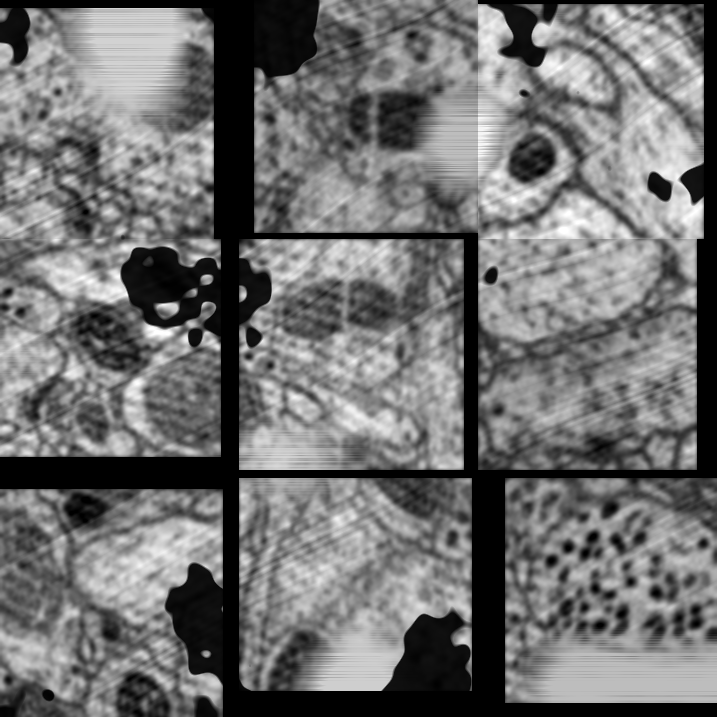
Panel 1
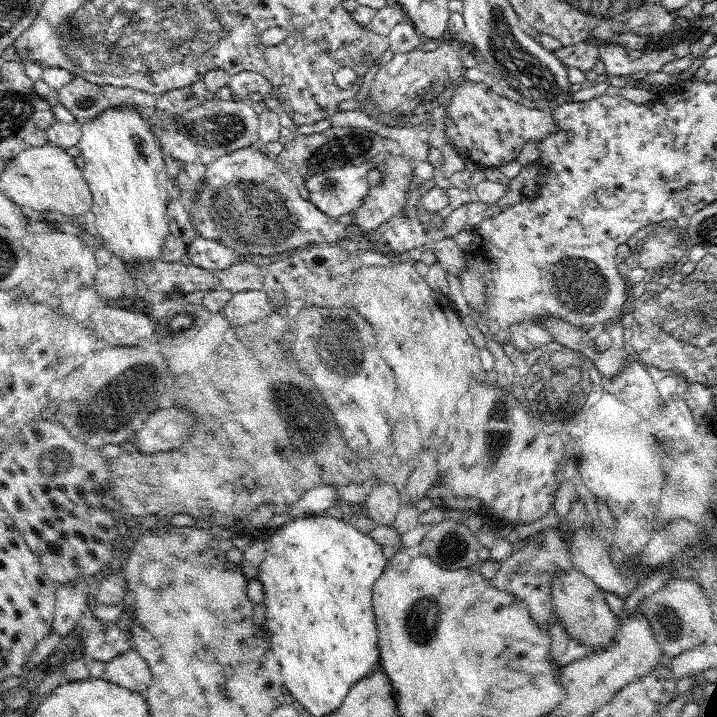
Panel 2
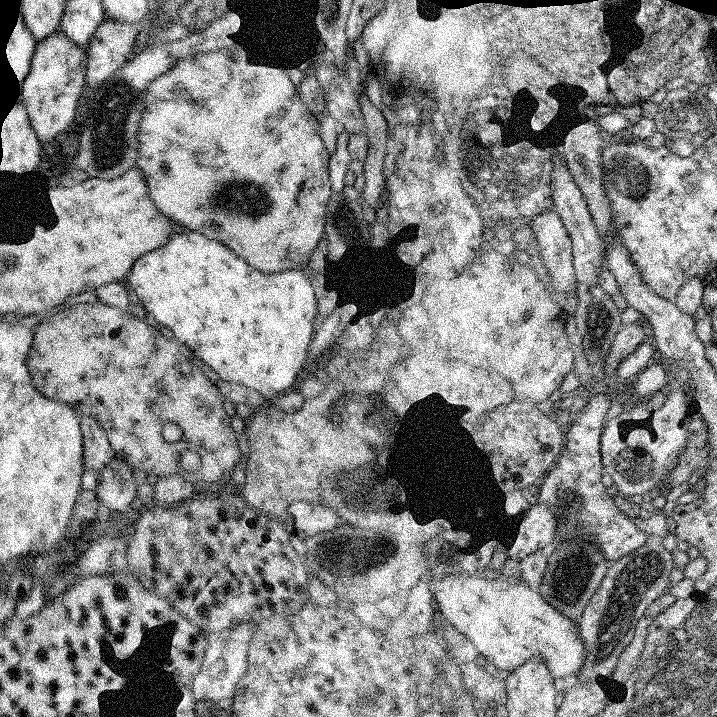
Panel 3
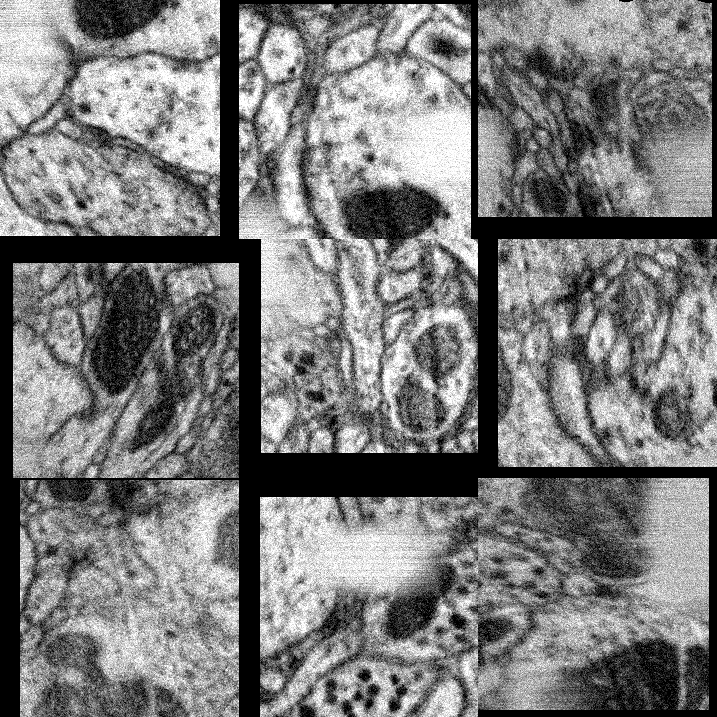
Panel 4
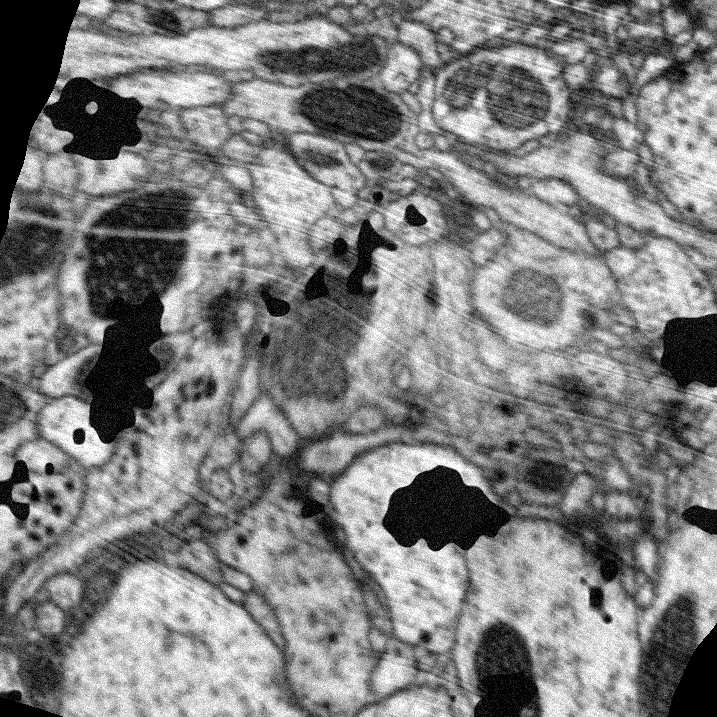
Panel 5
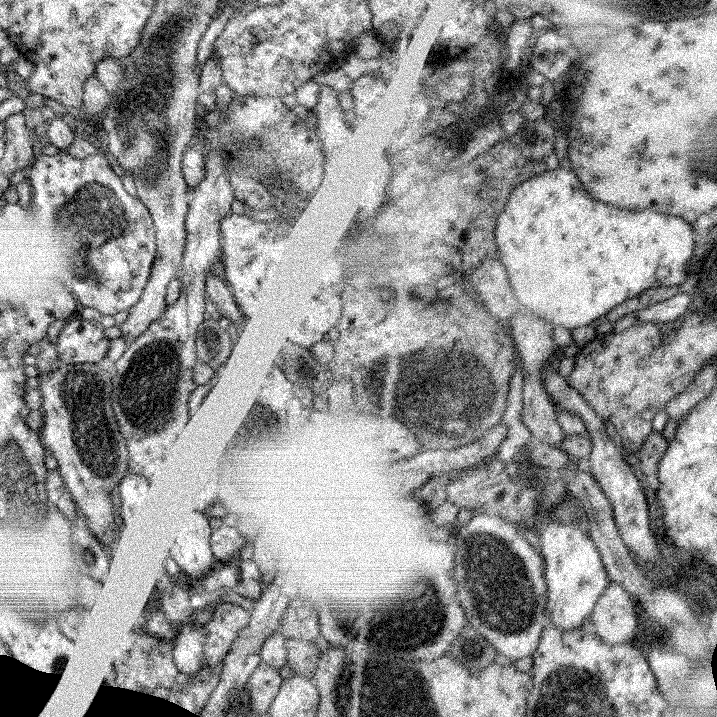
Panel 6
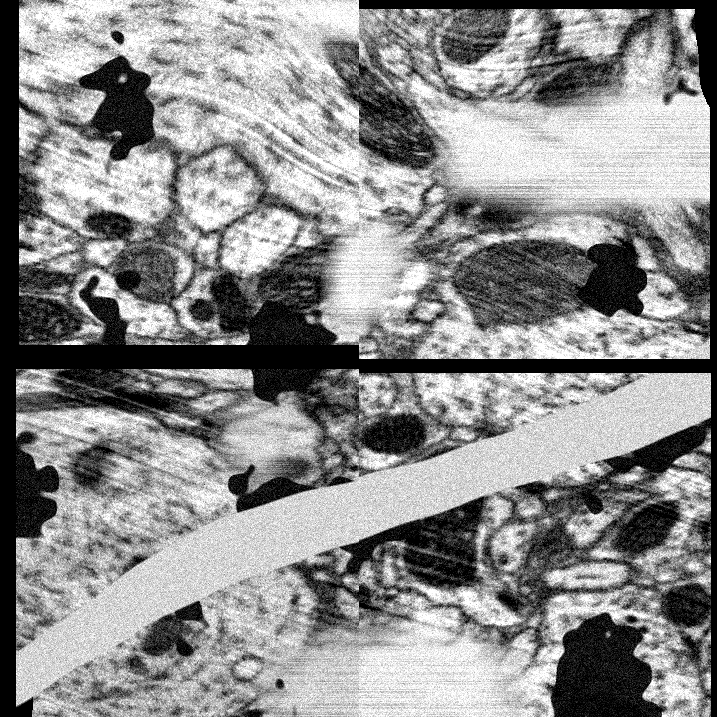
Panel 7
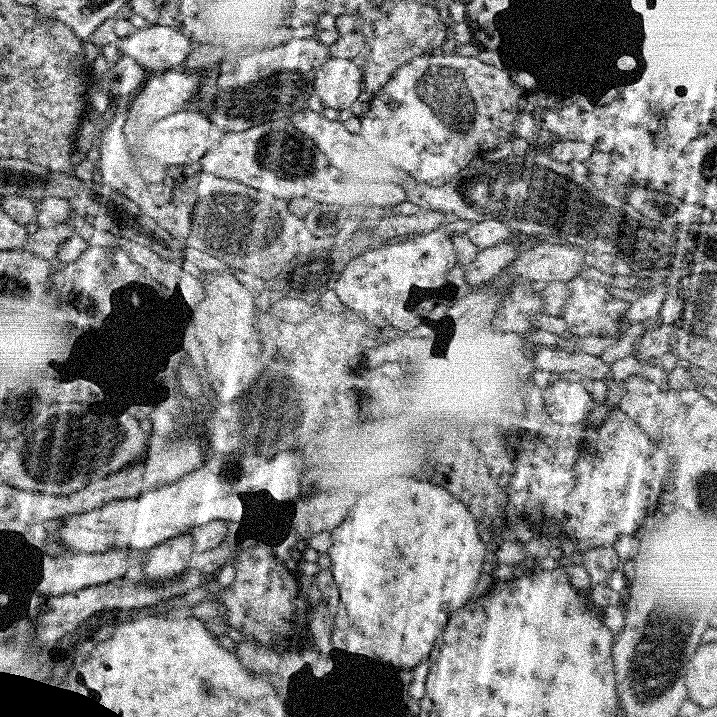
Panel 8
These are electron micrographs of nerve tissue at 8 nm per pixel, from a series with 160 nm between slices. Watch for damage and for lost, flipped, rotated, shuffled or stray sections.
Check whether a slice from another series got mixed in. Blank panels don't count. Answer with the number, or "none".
7

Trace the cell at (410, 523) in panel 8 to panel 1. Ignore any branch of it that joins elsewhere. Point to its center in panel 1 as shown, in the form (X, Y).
(529, 276)

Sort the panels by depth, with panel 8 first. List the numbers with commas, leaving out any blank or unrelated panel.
8, 6, 5, 4, 3, 2, 1

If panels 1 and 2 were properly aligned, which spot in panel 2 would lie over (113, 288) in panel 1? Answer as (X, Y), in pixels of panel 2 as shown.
(375, 174)

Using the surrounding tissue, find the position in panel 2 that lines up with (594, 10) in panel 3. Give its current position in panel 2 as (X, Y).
(716, 346)

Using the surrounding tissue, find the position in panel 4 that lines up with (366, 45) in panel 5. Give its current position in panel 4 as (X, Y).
(213, 321)

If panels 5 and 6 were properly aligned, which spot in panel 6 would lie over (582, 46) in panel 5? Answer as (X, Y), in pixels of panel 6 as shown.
(30, 158)

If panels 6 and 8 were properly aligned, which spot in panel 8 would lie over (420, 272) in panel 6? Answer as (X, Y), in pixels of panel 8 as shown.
(390, 407)

